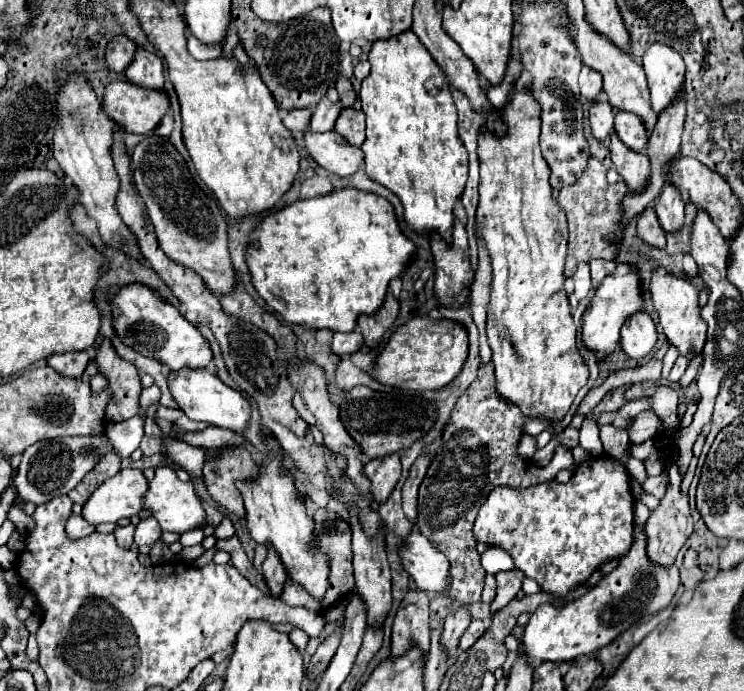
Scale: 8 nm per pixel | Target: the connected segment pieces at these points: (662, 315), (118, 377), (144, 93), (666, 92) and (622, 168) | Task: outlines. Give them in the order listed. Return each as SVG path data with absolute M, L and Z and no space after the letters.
M649 259L649 263L651 263L649 293L651 293L653 307L655 307L657 315L659 315L659 323L663 327L663 333L667 335L669 343L679 349L681 355L685 355L687 359L693 359L695 355L699 355L703 351L705 333L707 333L707 323L699 315L697 289L691 287L691 283L685 277L667 271L663 265L655 263L653 259Z
M103 339L99 351L95 355L97 371L107 377L107 389L111 391L111 401L105 409L105 419L119 423L139 413L139 393L141 393L141 377L137 367L119 357L109 339Z
M113 81L105 87L105 113L129 133L153 133L169 109L169 97L159 89L143 89L131 81Z
M653 43L643 55L643 69L651 91L651 107L659 113L681 89L685 81L685 63L673 47Z
M613 133L611 135L611 161L617 169L617 173L621 175L621 179L627 183L627 187L631 191L641 193L651 179L651 161L647 157L647 153L637 153L631 151L629 147L625 147L619 137Z

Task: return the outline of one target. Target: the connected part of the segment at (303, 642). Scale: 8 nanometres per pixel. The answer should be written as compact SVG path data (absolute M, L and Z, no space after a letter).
M293 629L293 631L289 633L289 637L293 639L293 645L303 653L305 647L307 647L307 643L309 643L309 635L307 635L305 631L301 631L301 629Z

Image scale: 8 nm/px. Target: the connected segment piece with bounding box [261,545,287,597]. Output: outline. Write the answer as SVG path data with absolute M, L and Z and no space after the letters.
M267 545L267 559L263 561L261 571L263 571L263 575L265 575L265 581L267 581L267 587L269 587L271 595L279 597L287 575L285 575L285 567L283 567L283 563L281 563L279 553L277 553L275 547L271 547L271 545Z

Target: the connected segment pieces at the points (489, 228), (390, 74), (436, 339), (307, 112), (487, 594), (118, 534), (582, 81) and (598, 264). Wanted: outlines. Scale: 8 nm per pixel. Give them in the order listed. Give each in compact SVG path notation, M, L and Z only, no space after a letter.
M529 89L513 91L501 117L507 125L503 137L483 129L479 135L479 207L475 231L489 251L493 281L487 305L487 337L493 349L497 387L503 399L521 407L523 415L559 421L569 411L575 395L587 383L589 371L579 355L577 327L571 317L567 293L563 289L563 265L567 253L567 219L553 199L549 185L549 167L539 149L539 105Z
M411 29L397 37L375 41L369 51L369 63L371 73L363 79L359 91L361 109L367 115L367 137L361 145L365 153L365 171L373 181L385 185L401 199L409 227L419 233L439 231L443 239L451 239L455 219L453 203L463 193L467 181L467 151L457 135L457 109L447 77Z
M413 317L405 325L397 327L389 337L389 343L377 357L375 371L371 373L377 381L391 385L401 391L427 391L449 385L467 361L469 337L467 329L457 321Z
M297 109L297 111L283 113L285 127L289 131L297 131L297 133L303 133L309 127L309 119L311 119L311 109Z
M487 575L487 577L485 577L485 587L483 587L481 601L483 601L483 603L491 603L493 597L495 597L495 577L493 577L493 575Z
M121 525L121 527L117 527L113 531L115 539L117 539L117 545L123 547L123 549L129 549L131 543L133 543L133 531L135 531L133 525Z
M583 65L581 75L579 75L579 87L581 87L581 97L587 101L595 101L597 95L601 93L601 75L599 71L593 71L591 67Z
M593 259L591 263L591 277L593 277L593 285L601 285L605 277L609 277L615 271L615 261L605 261L605 259Z

